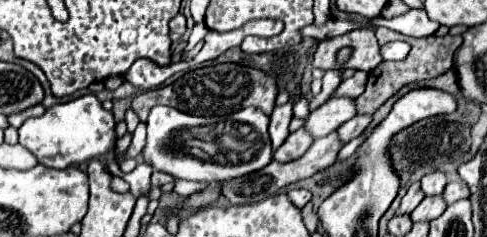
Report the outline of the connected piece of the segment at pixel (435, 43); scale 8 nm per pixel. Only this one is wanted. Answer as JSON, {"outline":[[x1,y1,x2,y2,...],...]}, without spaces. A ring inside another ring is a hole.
{"outline":[[397,34,399,40,405,40,411,44,411,52,407,54,405,60,401,62,379,62,377,68,369,74,369,80,367,80,367,88,365,92,355,100,357,104,357,114,367,114,371,116,387,98,391,98,401,86,409,84,409,82,415,82,415,80,425,80,425,78,433,78,433,76,439,76,443,72,447,72,451,66,453,66,453,54,455,50,461,46,463,38,461,36,427,36,427,38,409,38,409,36,403,36,403,34]]}

